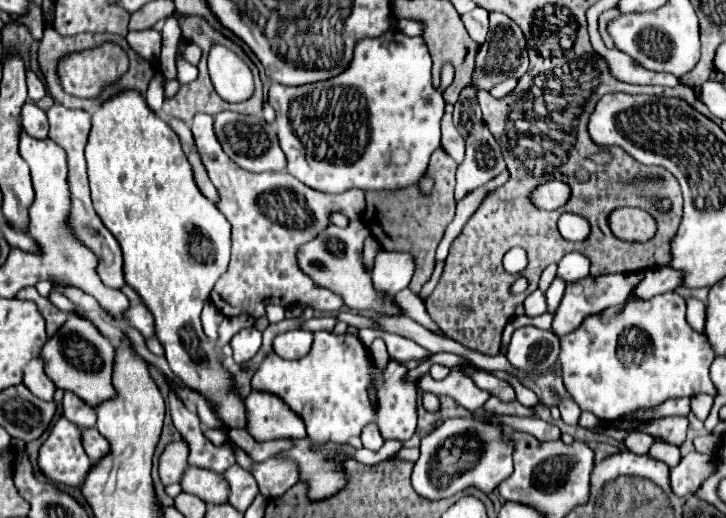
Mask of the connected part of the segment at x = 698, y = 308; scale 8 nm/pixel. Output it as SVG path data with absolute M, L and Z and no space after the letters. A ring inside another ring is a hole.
M687 298L687 322L697 332L705 330L705 304L703 302L695 298Z

